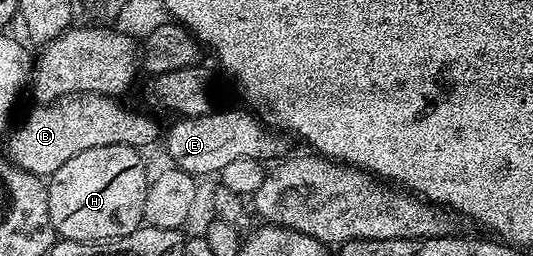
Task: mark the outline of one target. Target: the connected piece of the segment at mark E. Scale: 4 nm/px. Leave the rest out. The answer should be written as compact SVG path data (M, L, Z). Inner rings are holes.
M211 110L203 116L175 119L173 121L175 124L167 132L165 129L164 144L166 140L166 152L170 155L169 163L173 167L184 170L189 176L195 171L201 173L208 170L218 174L224 166L228 166L228 162L233 162L241 156L269 162L273 156L283 155L281 154L283 137L277 131L267 130L257 116L246 110L218 111Z

